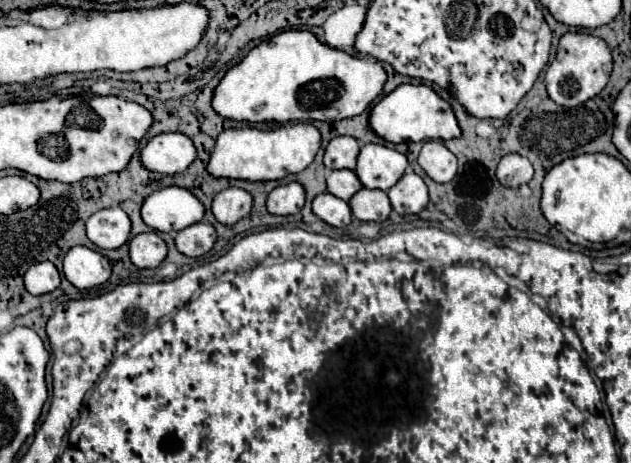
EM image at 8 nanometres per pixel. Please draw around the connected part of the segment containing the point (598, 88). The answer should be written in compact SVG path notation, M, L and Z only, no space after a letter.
M565 33L559 41L555 59L545 71L547 93L563 107L577 107L605 89L611 75L611 65L611 49L601 37L587 33Z

